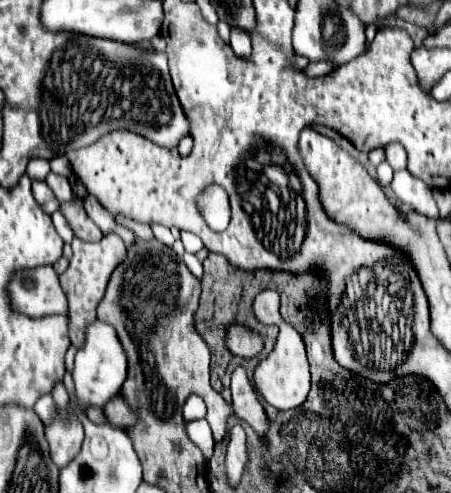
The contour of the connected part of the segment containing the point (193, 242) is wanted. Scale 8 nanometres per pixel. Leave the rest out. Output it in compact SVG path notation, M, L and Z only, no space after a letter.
M181 231L181 241L183 241L187 253L197 253L199 249L203 249L203 241L189 231Z

